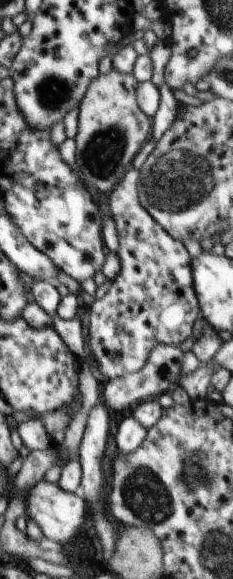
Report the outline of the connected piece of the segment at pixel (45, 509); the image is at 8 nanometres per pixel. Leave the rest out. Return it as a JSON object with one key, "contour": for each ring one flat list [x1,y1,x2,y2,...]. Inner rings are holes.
{"contour":[[42,479,30,489,25,497,25,517,33,519,49,540,65,544,72,541,78,535,78,531,82,529,84,520,88,517,86,503,87,501,83,497,74,492,66,491,57,483]]}

